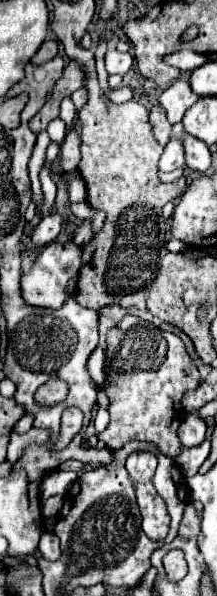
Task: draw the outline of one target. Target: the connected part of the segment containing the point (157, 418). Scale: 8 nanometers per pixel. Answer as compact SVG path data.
M125 316L119 322L119 326L107 332L107 376L109 376L109 386L105 392L109 396L111 422L103 432L97 434L97 438L105 442L109 450L119 450L131 440L143 440L155 444L163 454L169 454L169 458L177 458L177 454L181 452L177 428L185 416L181 398L185 392L195 390L201 384L201 374L193 358L187 354L183 340L175 332L165 332L149 322L143 322L141 318Z

